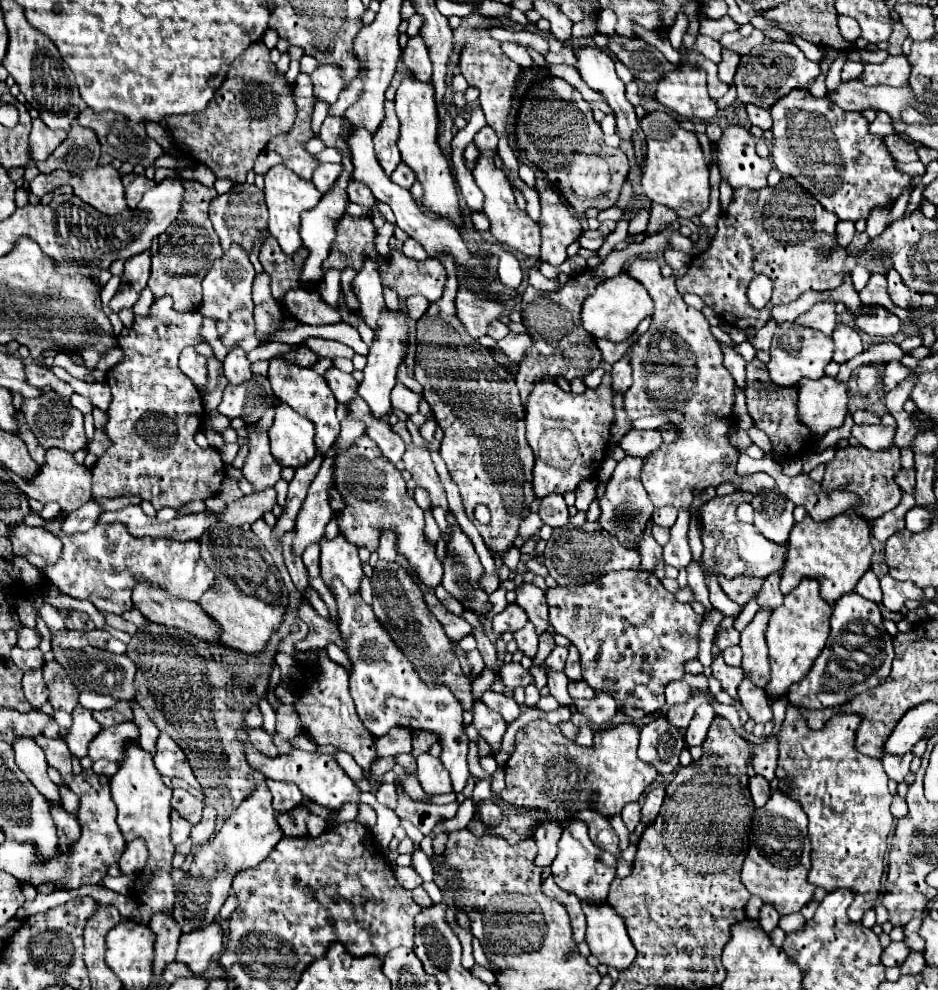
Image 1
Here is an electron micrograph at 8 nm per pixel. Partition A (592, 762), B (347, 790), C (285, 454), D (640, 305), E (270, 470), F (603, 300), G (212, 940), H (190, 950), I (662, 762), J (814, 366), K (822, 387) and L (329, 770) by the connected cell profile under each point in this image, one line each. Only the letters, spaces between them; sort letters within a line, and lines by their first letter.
A
B L
C
D F
E
G H
I
J
K

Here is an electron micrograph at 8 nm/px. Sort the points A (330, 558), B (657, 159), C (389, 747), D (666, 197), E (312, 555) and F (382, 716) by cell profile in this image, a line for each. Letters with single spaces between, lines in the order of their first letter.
A
B D
C
E
F

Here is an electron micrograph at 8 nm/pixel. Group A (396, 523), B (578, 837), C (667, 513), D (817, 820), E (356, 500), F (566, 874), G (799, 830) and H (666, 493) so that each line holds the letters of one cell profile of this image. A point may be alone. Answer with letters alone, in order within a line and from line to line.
A E
B F
C
D
G
H

